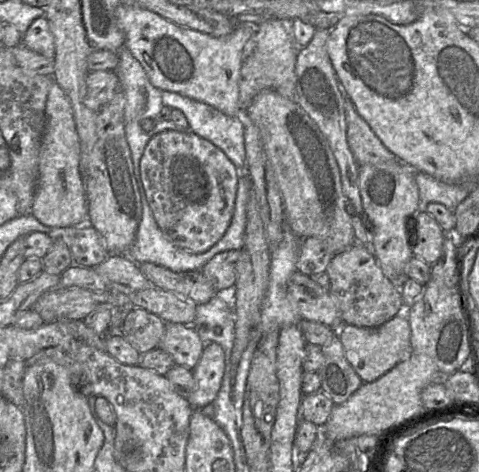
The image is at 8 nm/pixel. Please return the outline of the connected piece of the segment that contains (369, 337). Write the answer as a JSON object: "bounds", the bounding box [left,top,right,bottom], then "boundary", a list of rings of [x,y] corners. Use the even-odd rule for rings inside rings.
{"bounds":[334,315,413,383],"boundary":[[[396,315],[377,328],[363,328],[343,324],[340,329],[334,329],[334,331],[338,332],[346,359],[361,378],[363,383],[371,383],[376,381],[395,367],[398,363],[408,359],[413,353],[413,348],[410,341],[410,324],[406,316]]]}

